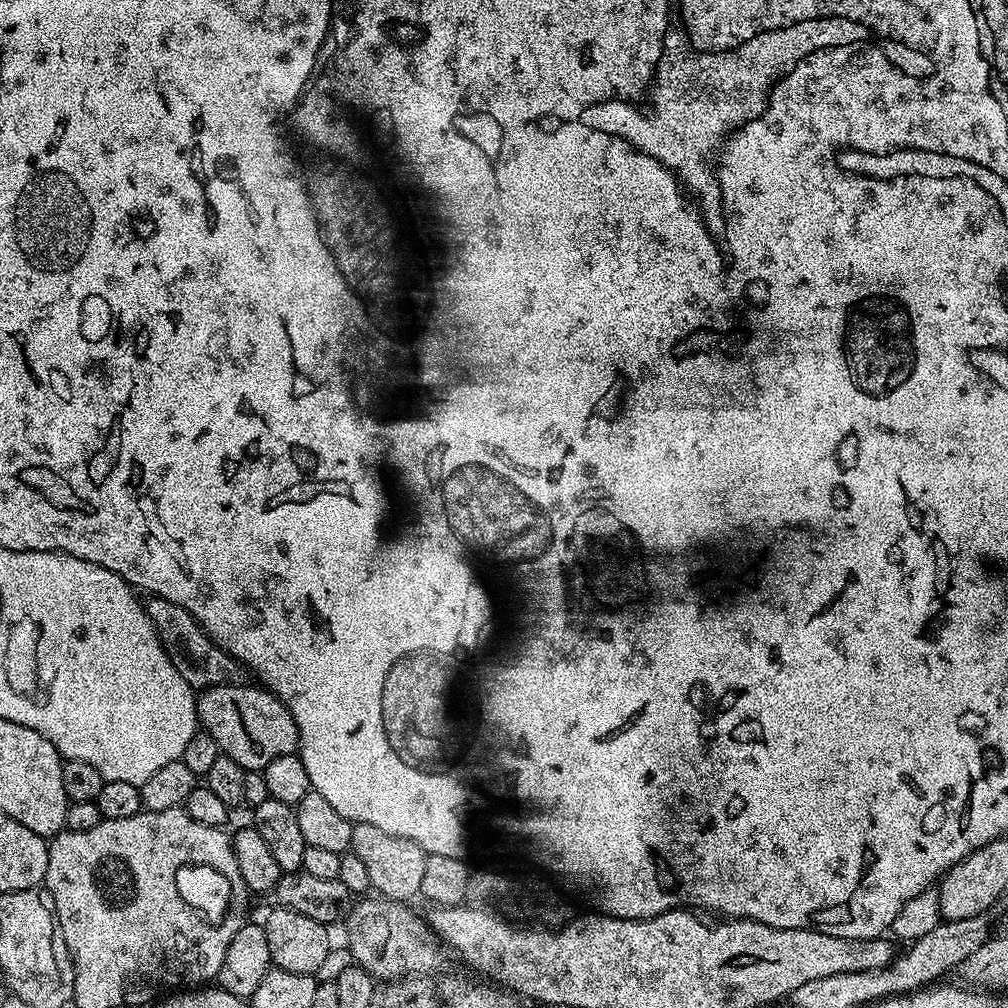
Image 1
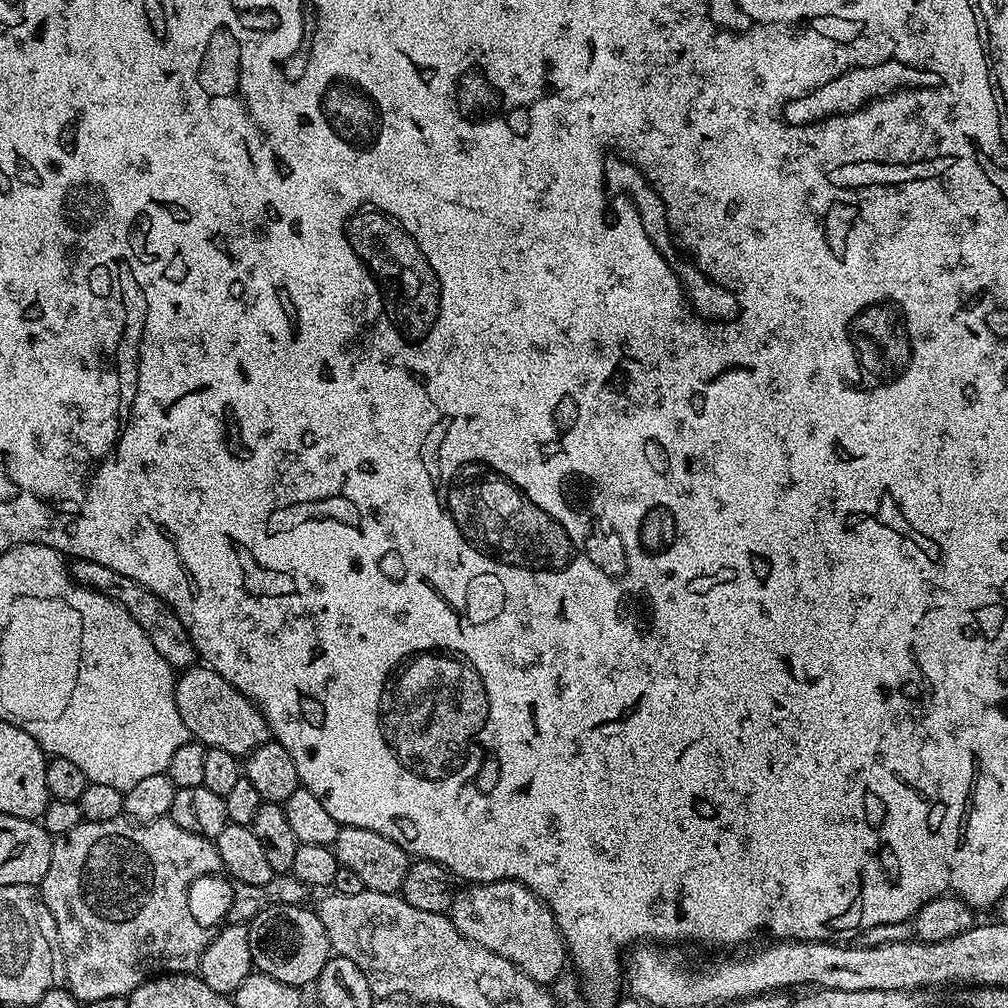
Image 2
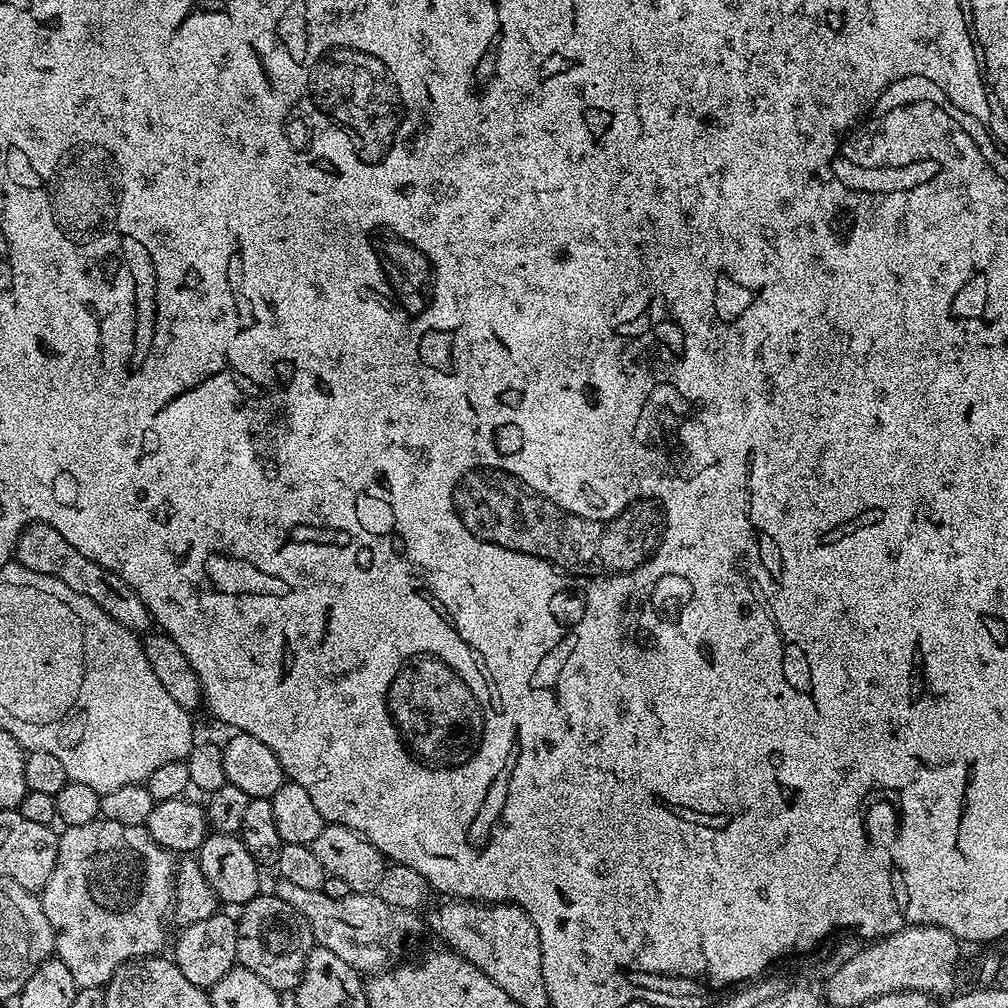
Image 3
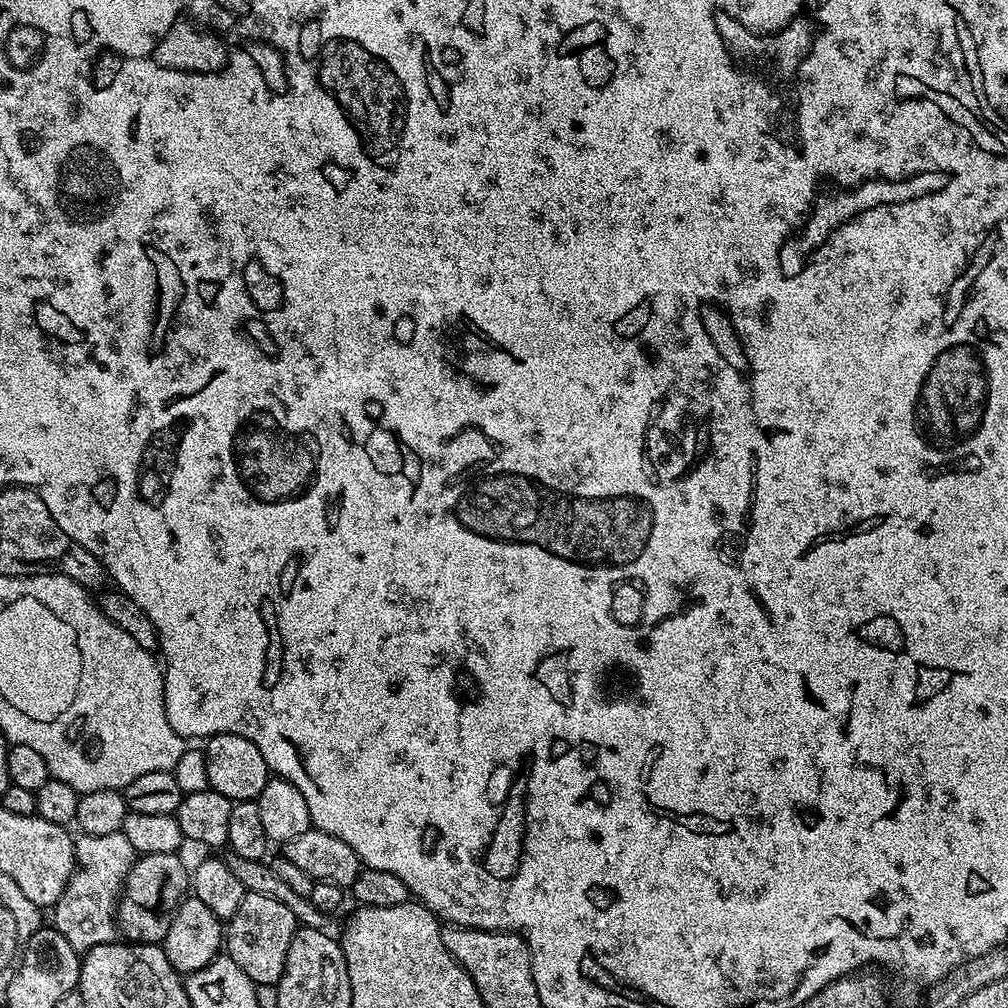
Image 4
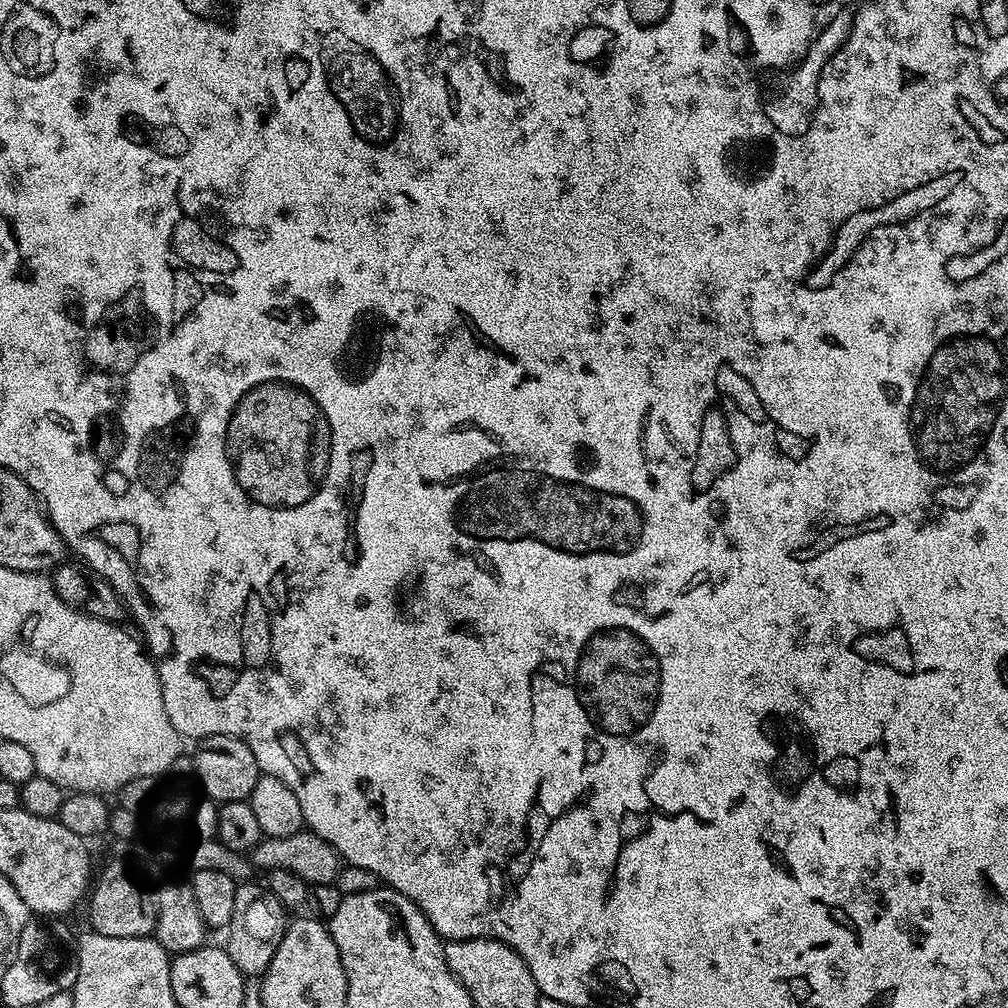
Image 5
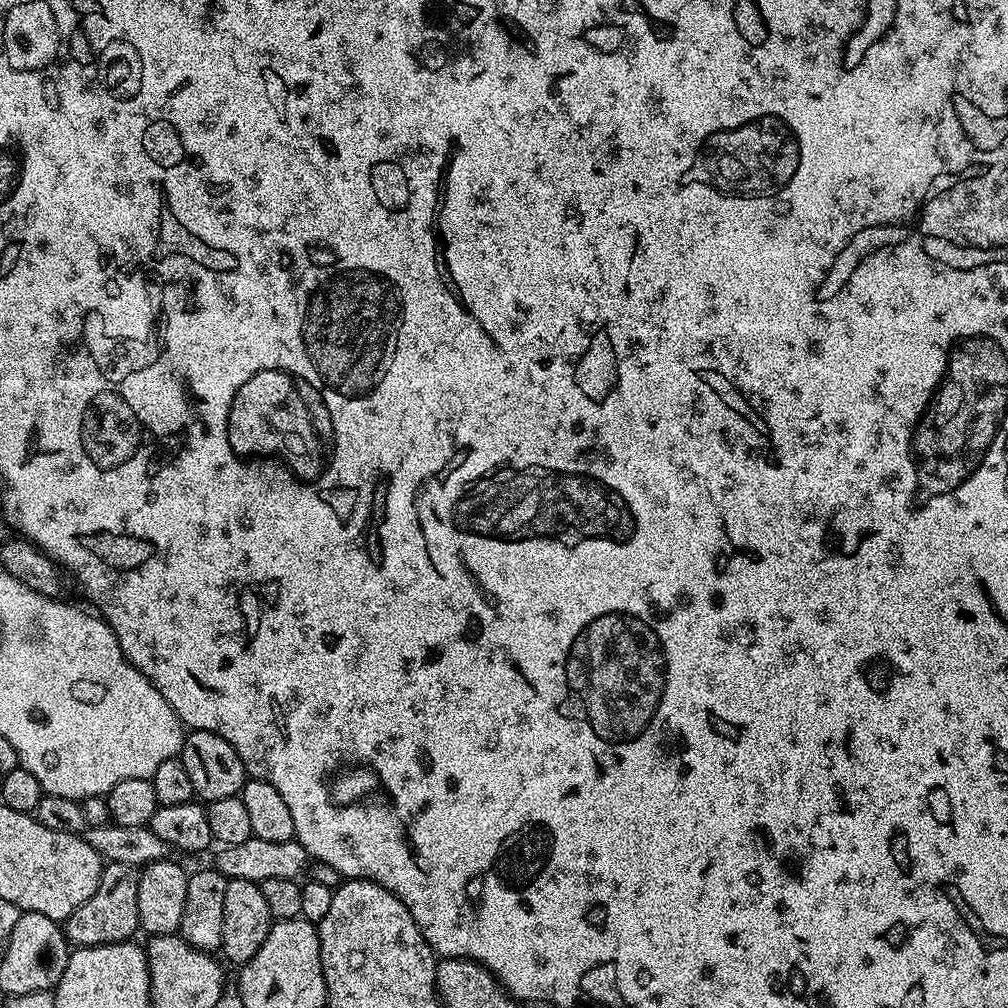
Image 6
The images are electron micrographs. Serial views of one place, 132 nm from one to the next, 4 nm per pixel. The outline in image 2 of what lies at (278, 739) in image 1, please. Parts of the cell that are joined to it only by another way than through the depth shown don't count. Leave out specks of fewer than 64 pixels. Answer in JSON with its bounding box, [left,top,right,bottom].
[174,666,269,758]

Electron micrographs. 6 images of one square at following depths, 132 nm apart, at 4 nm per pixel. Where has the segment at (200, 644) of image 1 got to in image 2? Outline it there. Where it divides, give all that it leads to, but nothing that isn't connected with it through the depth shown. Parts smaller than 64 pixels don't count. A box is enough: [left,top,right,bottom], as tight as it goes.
[70,559,198,670]

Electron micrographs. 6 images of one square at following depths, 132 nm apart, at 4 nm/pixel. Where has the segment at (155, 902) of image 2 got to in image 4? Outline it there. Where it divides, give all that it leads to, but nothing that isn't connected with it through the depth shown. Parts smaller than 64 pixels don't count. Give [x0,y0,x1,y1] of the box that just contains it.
[51,831,138,953]

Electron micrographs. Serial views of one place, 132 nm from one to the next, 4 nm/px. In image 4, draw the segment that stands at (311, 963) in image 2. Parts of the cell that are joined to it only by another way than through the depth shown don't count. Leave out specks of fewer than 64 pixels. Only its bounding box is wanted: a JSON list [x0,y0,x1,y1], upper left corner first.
[226,891,298,985]

